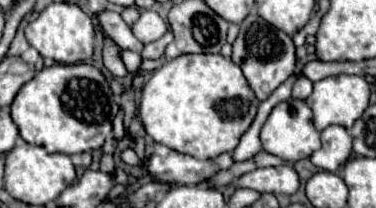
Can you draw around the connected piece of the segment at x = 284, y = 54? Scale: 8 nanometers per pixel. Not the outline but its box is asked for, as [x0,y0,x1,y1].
[232,20,296,100]

